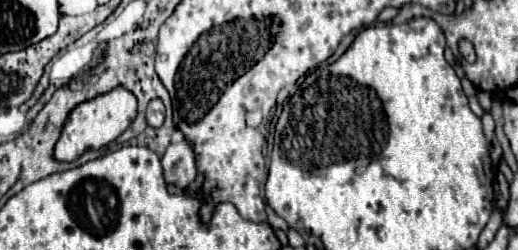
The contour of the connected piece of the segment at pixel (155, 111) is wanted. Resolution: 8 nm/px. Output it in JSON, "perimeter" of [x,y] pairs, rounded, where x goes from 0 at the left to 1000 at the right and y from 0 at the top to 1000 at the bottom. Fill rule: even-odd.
{"perimeter":[[[297,396],[297,404],[286,420],[286,436],[282,436],[282,484],[286,484],[286,500],[297,508],[297,516],[313,508],[313,492],[317,492],[317,420],[313,420],[313,404],[301,404],[301,396]]]}

